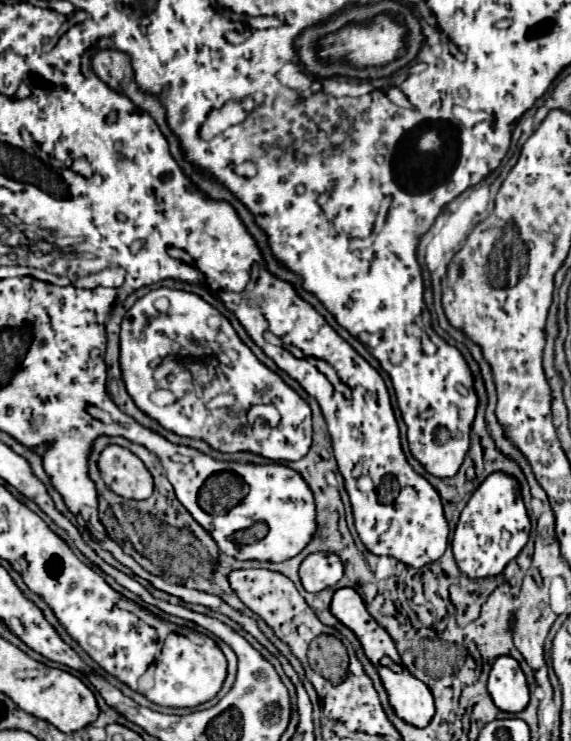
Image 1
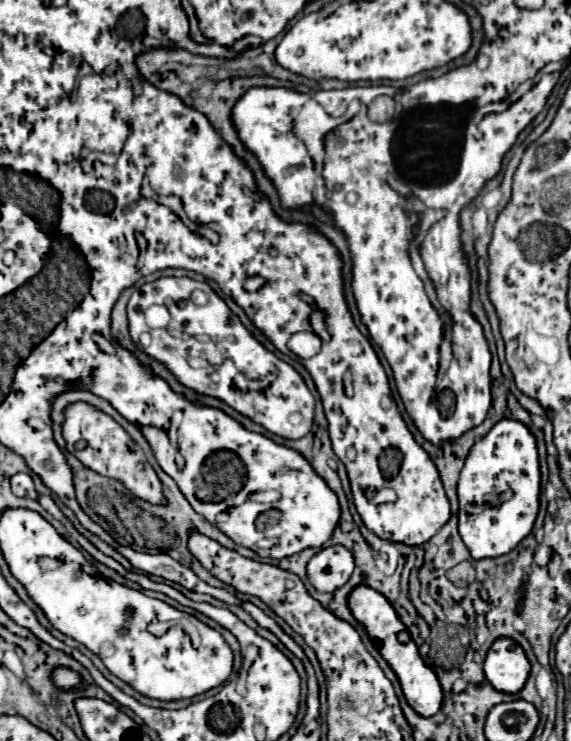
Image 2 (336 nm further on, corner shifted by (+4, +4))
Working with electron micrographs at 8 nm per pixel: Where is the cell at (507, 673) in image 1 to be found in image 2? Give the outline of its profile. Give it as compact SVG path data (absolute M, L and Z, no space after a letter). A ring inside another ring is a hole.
M500 637L492 643L486 655L484 673L496 691L518 693L528 679L530 661L514 639Z

